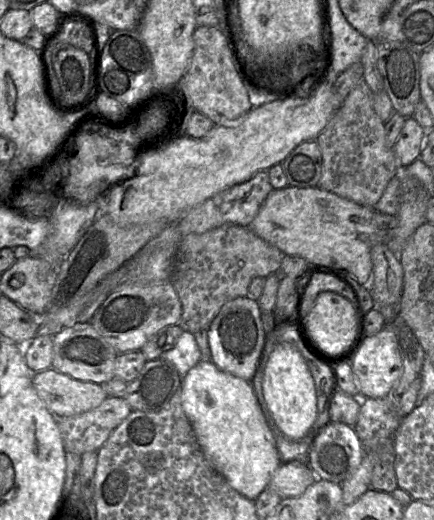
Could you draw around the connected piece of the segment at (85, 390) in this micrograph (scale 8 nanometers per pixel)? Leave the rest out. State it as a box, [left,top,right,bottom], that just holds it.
[32,368,108,418]

